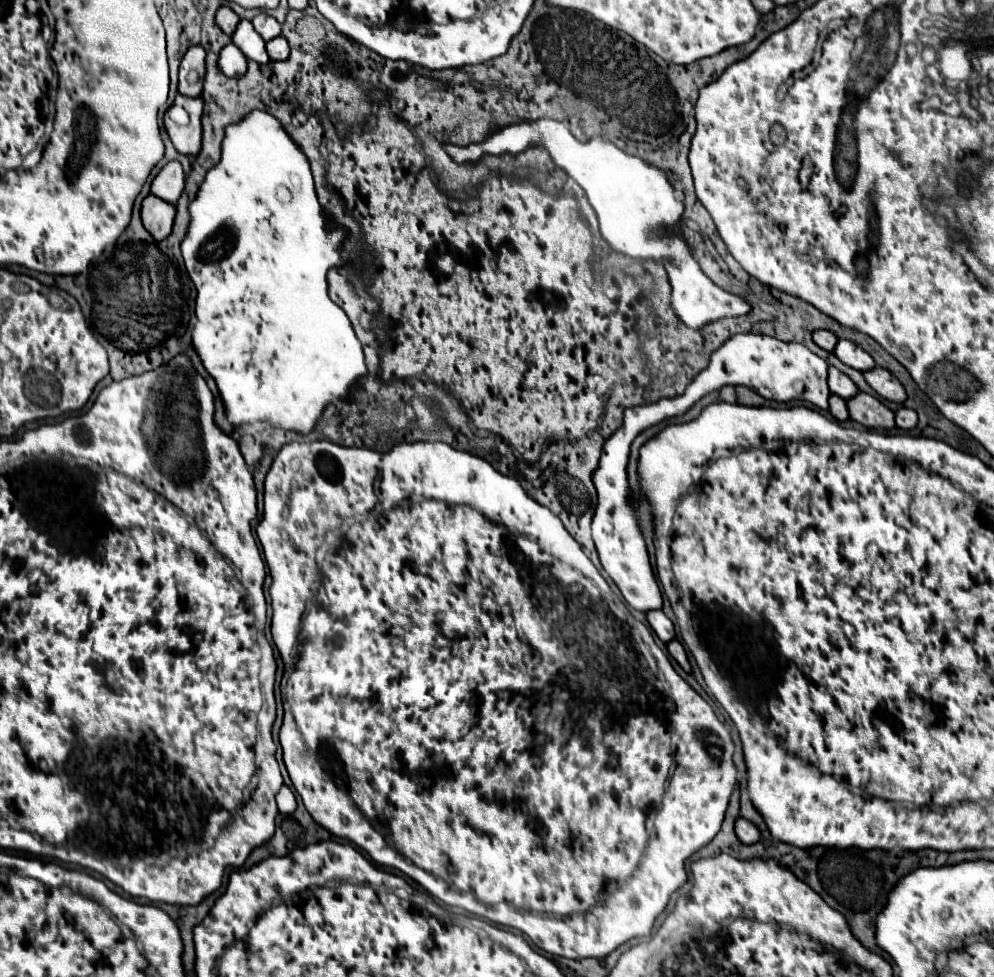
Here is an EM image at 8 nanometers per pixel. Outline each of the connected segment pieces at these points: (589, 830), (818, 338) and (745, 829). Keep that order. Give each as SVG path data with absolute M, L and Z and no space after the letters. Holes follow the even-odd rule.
M322 440L312 444L292 442L276 454L270 472L266 474L264 516L256 526L256 534L272 574L272 638L289 670L284 672L280 685L282 693L285 692L285 697L281 694L284 718L280 732L302 732L304 740L304 748L284 750L284 764L310 816L328 832L352 840L356 846L366 850L376 864L400 870L408 878L416 880L438 901L464 909L468 914L486 921L492 920L491 923L496 922L496 925L502 924L498 926L516 928L548 954L564 958L604 958L626 940L636 936L648 936L654 918L666 908L674 886L682 886L686 882L684 862L700 848L710 844L722 826L724 812L736 784L736 768L732 764L734 744L728 728L716 718L710 704L676 674L669 657L658 647L649 628L636 622L622 602L608 604L602 598L612 596L614 592L608 588L606 580L597 569L598 566L586 556L584 548L580 548L580 544L566 532L560 518L552 514L546 506L534 502L514 478L496 472L486 460L470 452L458 452L442 442L398 444L398 448L386 454L378 454L368 448L352 448L352 452L346 454L344 446ZM514 532L538 542L544 552L534 550L534 554L526 556L528 550L520 546L522 536L514 536ZM306 600L310 600L310 610L306 614L308 630L300 634ZM644 686L654 688L654 696L652 692L648 696L644 692ZM542 710L552 710L552 718L558 718L556 736L546 736L546 732L538 728L538 714ZM610 736L620 738L614 740L610 752L598 752L598 740L606 744ZM408 862L428 874L408 874Z
M816 330L816 332L814 332L814 342L816 342L820 348L832 352L834 346L836 346L836 342L838 342L838 338L836 338L832 332L828 332L828 330Z
M738 818L736 820L736 836L742 844L754 844L754 842L758 842L760 832L752 822L748 822L744 818Z

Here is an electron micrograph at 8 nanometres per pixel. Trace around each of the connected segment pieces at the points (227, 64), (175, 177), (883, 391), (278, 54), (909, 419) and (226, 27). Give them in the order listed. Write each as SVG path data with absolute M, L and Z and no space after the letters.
M228 44L222 48L220 52L220 58L218 58L218 68L224 76L242 76L246 74L246 56L234 46L234 44Z
M168 162L158 172L158 176L150 186L150 194L158 196L160 200L166 200L168 204L176 204L182 190L184 190L184 172L180 162Z
M876 366L872 370L866 370L864 372L864 378L870 384L870 388L878 396L882 396L884 400L892 400L892 402L900 402L900 404L906 400L906 392L904 392L902 384L888 370Z
M278 36L274 40L268 40L266 42L266 50L268 50L270 60L286 60L288 58L288 52L290 52L288 42L282 36Z
M900 408L896 412L896 426L902 430L912 430L918 424L918 414L910 408Z
M228 6L218 8L218 12L216 12L216 24L220 26L220 30L222 30L224 34L230 36L230 34L236 30L238 22L240 22L240 18L238 18Z

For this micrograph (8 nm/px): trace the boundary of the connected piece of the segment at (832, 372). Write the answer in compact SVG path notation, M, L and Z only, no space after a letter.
M834 366L828 368L828 386L830 386L832 394L838 394L844 400L850 400L858 392L856 384L846 374L842 374L840 370L836 370Z

